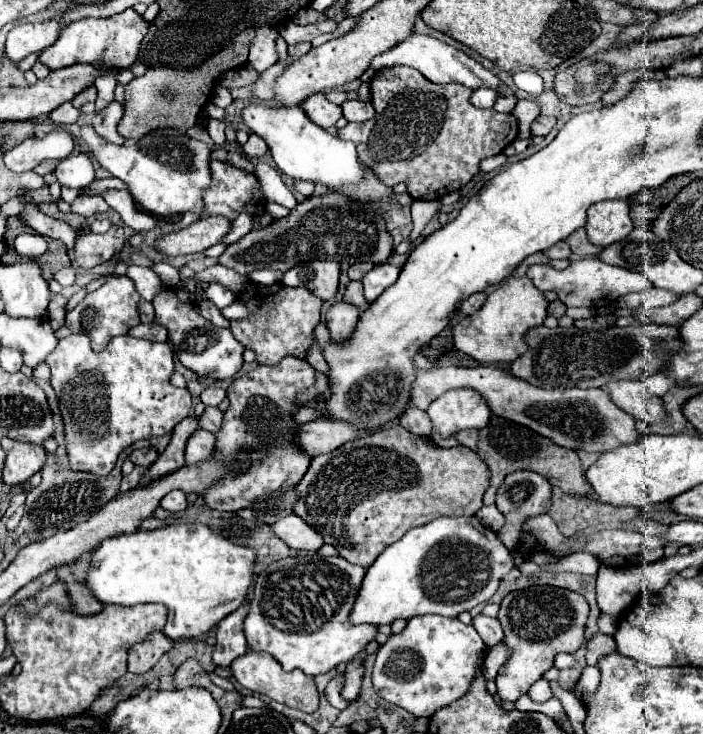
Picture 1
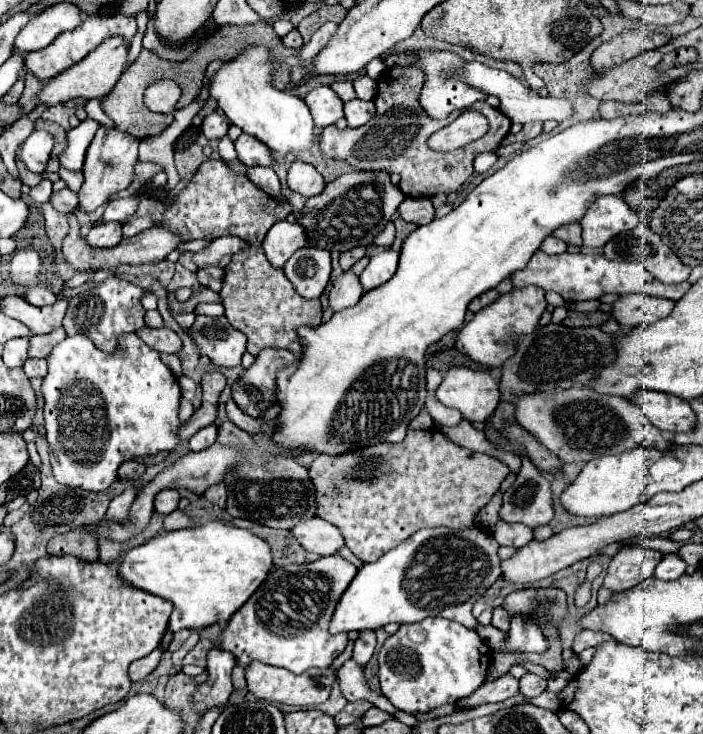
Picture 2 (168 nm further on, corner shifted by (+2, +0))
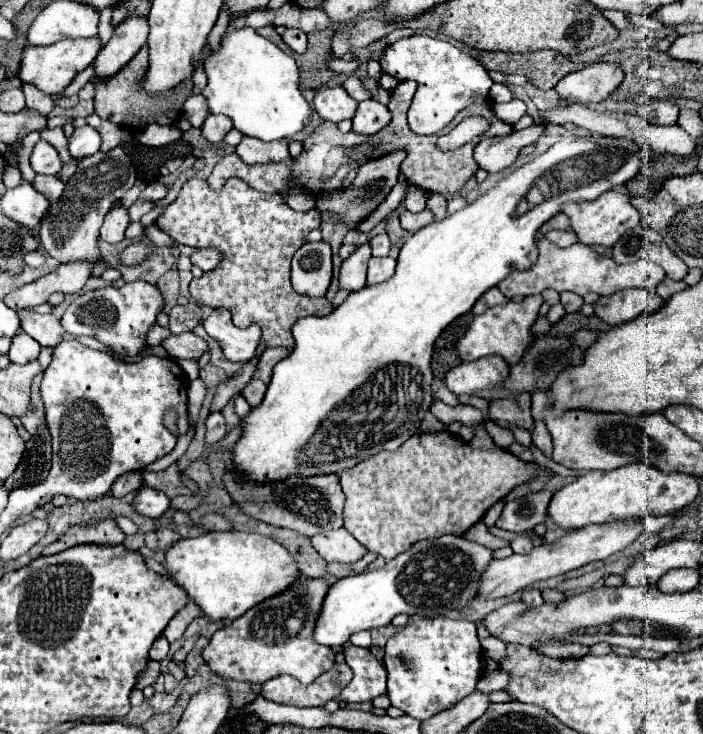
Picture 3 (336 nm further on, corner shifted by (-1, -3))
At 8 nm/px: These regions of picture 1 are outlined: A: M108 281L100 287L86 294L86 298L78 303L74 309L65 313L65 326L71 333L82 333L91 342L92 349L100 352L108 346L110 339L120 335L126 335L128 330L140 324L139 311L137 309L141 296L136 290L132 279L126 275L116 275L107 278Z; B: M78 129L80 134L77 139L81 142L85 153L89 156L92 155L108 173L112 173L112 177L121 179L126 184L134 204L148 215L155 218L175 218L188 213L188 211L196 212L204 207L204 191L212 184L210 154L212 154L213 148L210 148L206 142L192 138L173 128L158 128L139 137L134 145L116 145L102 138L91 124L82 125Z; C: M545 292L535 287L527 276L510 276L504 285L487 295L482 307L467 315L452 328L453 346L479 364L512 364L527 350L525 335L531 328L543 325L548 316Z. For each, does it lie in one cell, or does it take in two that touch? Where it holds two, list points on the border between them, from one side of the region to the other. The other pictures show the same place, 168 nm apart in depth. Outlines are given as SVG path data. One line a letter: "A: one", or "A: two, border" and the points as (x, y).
A: one
B: one
C: one

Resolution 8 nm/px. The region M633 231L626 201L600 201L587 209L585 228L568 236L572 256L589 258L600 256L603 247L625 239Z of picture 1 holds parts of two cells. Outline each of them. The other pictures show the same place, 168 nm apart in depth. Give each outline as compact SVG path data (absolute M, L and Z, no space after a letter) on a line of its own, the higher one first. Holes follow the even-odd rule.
M600 201L587 209L585 228L590 243L607 247L625 239L633 231L626 201Z
M586 228L577 229L572 235L568 236L568 243L572 256L576 258L589 258L600 256L603 247L598 247L588 240Z

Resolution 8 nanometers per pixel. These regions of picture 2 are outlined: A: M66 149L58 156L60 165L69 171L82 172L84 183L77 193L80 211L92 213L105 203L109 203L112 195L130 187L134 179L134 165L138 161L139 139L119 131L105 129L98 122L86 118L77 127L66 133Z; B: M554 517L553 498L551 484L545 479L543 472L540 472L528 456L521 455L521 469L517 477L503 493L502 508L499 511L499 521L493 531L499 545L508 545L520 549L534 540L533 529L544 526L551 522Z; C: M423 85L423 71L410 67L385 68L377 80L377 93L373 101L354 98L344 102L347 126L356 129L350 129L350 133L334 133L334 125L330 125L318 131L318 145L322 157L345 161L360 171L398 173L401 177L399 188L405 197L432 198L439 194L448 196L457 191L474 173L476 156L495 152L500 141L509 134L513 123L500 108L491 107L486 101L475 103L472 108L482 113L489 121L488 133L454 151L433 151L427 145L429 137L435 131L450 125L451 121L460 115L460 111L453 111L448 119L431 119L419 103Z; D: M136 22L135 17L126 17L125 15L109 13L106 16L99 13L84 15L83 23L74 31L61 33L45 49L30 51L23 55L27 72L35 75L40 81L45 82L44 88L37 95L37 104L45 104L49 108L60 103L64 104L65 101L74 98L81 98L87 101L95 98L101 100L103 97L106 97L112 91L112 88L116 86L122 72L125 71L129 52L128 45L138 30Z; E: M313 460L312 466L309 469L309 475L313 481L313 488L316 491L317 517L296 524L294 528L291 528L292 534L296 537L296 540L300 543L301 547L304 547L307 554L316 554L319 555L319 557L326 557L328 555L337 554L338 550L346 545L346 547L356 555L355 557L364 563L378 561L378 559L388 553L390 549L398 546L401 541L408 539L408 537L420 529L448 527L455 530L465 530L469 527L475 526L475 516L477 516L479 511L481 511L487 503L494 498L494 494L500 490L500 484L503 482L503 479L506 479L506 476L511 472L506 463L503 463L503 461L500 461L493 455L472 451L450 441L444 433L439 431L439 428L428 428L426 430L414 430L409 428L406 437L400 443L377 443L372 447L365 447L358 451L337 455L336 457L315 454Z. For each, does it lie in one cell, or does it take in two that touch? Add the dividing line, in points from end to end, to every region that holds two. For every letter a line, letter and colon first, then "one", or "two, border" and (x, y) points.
A: two, border (99, 126), (85, 151), (81, 167), (82, 171)
B: two, border (499, 521), (521, 522), (532, 529)
C: two, border (373, 100), (374, 115), (367, 122), (354, 127)
D: two, border (128, 44), (118, 35), (105, 38), (74, 65), (45, 82)
E: two, border (317, 516), (331, 522), (339, 530), (346, 544)

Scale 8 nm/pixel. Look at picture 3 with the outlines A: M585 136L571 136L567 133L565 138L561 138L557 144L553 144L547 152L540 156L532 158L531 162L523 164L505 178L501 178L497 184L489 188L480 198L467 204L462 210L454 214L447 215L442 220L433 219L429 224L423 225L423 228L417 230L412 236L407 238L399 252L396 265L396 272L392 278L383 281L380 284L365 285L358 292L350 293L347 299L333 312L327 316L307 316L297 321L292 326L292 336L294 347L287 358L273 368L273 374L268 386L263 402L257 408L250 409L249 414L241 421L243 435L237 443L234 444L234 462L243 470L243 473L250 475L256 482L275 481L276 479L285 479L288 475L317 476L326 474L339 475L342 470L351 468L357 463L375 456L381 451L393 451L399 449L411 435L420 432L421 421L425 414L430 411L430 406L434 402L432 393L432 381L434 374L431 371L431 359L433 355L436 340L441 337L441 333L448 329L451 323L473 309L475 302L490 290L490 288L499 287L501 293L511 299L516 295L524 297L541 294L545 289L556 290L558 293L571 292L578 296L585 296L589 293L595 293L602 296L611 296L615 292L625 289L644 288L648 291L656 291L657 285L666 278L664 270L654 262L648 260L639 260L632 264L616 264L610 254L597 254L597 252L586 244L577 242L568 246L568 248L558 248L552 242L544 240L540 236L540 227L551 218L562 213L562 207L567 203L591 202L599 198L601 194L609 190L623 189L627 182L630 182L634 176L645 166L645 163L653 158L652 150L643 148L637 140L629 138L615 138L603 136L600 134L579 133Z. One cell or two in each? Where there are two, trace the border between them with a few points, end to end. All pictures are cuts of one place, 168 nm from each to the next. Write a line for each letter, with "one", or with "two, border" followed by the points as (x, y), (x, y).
A: two, border (539, 235), (536, 241), (536, 262), (524, 270), (512, 271), (498, 286)

